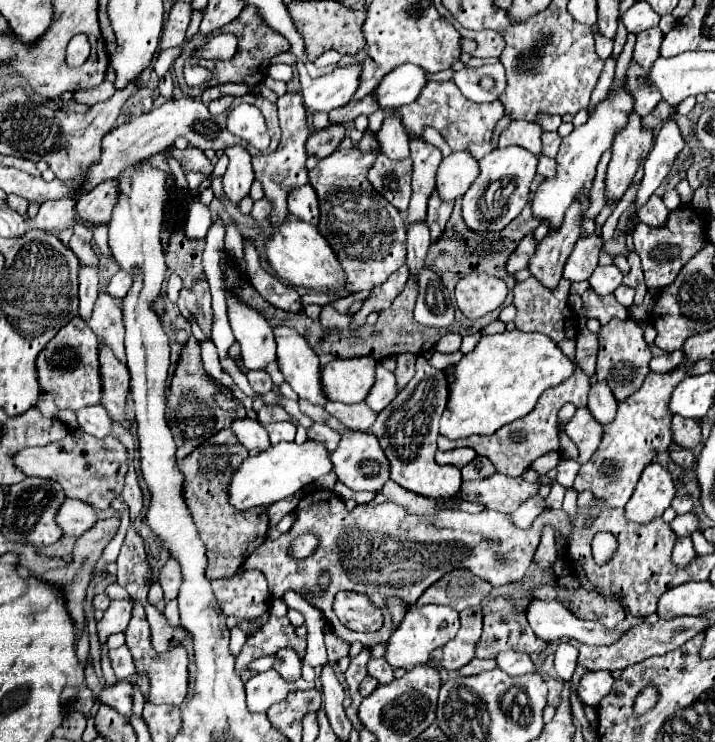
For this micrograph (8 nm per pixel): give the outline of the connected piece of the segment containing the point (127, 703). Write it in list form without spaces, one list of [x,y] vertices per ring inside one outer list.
[[[117,681],[115,687],[103,689],[99,693],[99,701],[105,705],[111,705],[123,715],[129,715],[133,709],[133,685],[127,681]]]

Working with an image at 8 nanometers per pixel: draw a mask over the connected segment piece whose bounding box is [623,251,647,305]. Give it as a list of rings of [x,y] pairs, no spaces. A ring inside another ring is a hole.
[[[627,251],[627,261],[629,261],[631,269],[629,269],[629,273],[625,275],[623,283],[635,289],[635,305],[641,305],[641,303],[643,303],[643,297],[645,297],[645,293],[647,293],[647,287],[645,287],[645,283],[643,283],[643,271],[641,271],[639,255],[633,253],[633,251]]]

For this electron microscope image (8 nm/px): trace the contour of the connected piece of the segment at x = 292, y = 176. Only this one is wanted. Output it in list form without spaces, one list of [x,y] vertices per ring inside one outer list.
[[[285,93],[283,97],[279,97],[277,101],[279,107],[279,125],[281,125],[281,141],[277,151],[269,153],[269,155],[259,155],[253,157],[253,171],[255,171],[255,179],[261,181],[263,191],[265,191],[265,199],[271,201],[273,211],[271,211],[271,225],[279,225],[287,219],[289,209],[287,209],[287,195],[291,187],[301,187],[305,183],[309,183],[309,173],[305,167],[307,161],[307,151],[305,151],[305,141],[309,137],[309,129],[307,129],[307,115],[305,115],[305,105],[301,95],[297,93]]]

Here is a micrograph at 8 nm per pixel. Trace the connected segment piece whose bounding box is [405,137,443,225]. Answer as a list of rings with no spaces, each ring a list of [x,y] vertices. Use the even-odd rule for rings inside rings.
[[[409,139],[411,159],[413,159],[413,197],[409,203],[409,215],[405,225],[425,219],[427,199],[435,189],[435,171],[443,161],[441,151],[421,139]]]

